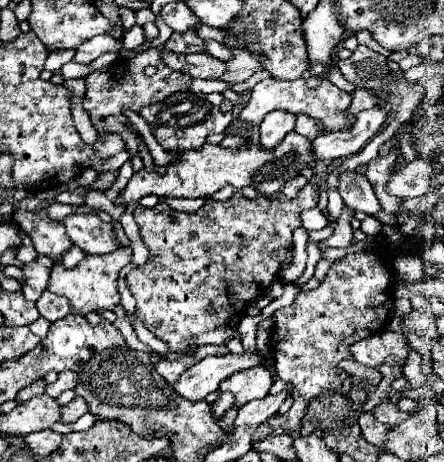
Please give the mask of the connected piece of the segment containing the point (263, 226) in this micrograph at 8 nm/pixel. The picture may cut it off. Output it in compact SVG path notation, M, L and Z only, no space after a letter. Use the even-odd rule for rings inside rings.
M306 184L304 190L302 190L296 198L292 198L292 200L288 200L288 202L276 202L276 200L268 200L268 198L254 198L254 200L248 200L248 198L244 198L240 192L234 192L232 198L228 198L226 202L208 200L208 212L204 212L204 210L196 210L196 212L192 212L192 214L188 214L188 212L178 212L178 210L172 210L166 202L158 202L154 208L138 206L138 208L134 210L134 220L136 220L136 224L140 226L140 238L142 238L142 242L146 244L150 256L148 256L148 260L146 260L144 266L134 268L134 270L126 276L126 282L128 282L128 288L130 288L132 296L136 298L136 312L142 316L144 326L146 326L156 338L160 338L162 342L166 342L168 348L170 348L170 352L186 350L190 344L196 344L196 346L202 346L202 344L222 344L222 342L226 342L228 338L236 338L236 336L238 336L236 324L238 324L240 318L244 316L244 310L246 310L248 302L250 302L254 296L262 294L262 290L264 290L266 286L270 286L270 284L276 280L274 274L278 272L280 262L286 260L286 248L292 246L292 230L300 228L300 224L302 224L300 212L302 212L302 210L308 210L308 208L314 208L316 204L318 204L316 186L314 186L314 184ZM210 304L216 308L216 314L204 314L204 310L206 310Z

